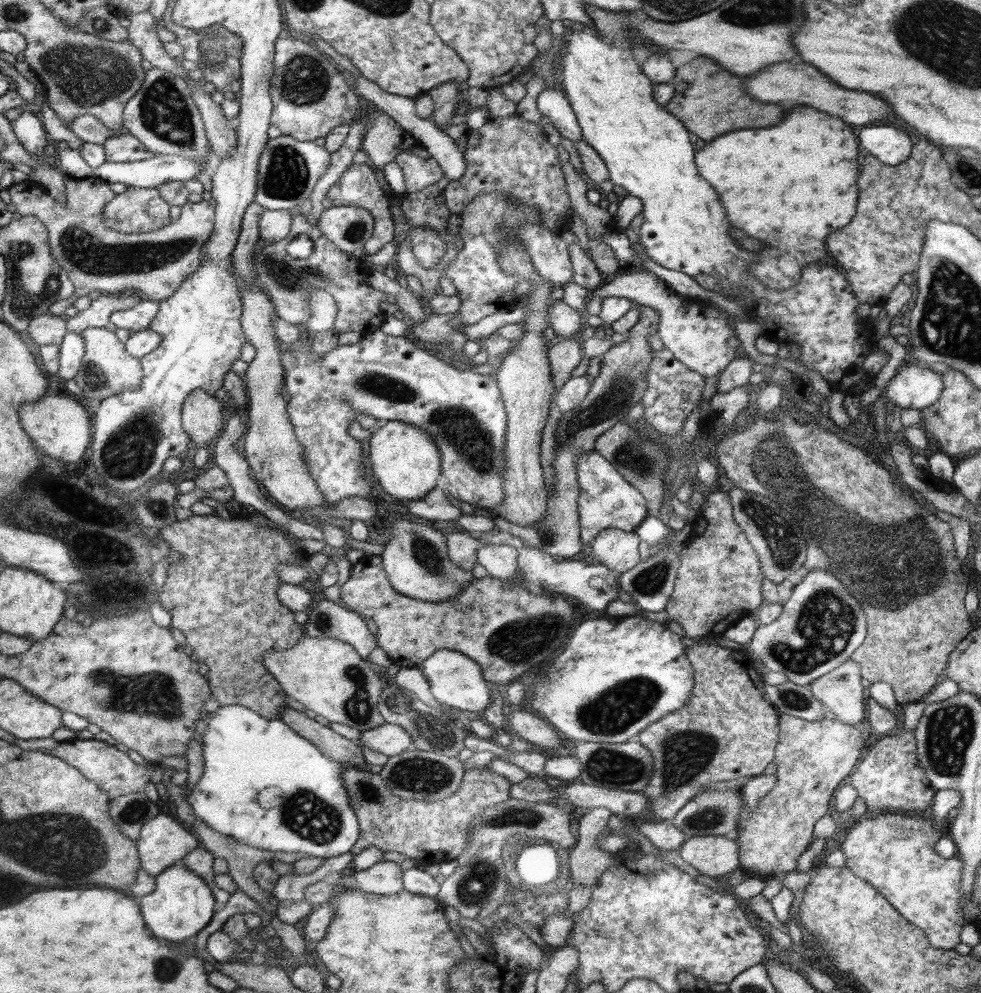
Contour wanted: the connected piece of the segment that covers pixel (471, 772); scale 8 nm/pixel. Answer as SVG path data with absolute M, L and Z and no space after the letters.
M472 767L466 769L460 787L450 797L438 802L403 800L392 793L381 773L368 770L342 768L344 785L350 795L350 805L356 814L360 835L352 854L358 854L368 846L385 852L398 852L416 860L423 866L458 858L469 846L469 829L475 817L487 808L503 804L510 797L512 783L491 769Z

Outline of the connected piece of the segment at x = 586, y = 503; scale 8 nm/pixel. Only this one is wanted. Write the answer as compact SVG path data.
M588 450L578 454L578 517L580 517L580 530L582 543L592 542L594 537L608 527L634 531L649 515L644 495L632 486L609 464L601 454Z

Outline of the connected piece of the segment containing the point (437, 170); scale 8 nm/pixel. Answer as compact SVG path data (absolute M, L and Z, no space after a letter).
M404 150L395 161L402 169L406 192L415 193L436 184L444 174L434 158L420 158L412 150Z

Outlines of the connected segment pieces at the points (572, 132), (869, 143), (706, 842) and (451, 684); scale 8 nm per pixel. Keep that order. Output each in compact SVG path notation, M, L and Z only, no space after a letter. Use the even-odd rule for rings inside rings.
M546 86L536 98L536 106L561 136L565 136L573 142L583 138L581 126L577 122L562 87Z
M870 126L860 130L862 153L876 156L890 166L904 162L911 153L913 144L904 130L892 126Z
M692 836L679 851L684 862L712 878L730 874L741 866L739 845L724 836Z
M442 648L424 660L419 668L426 680L429 680L431 693L438 702L470 712L482 712L490 707L493 700L492 691L487 687L479 664L468 656L456 650Z

